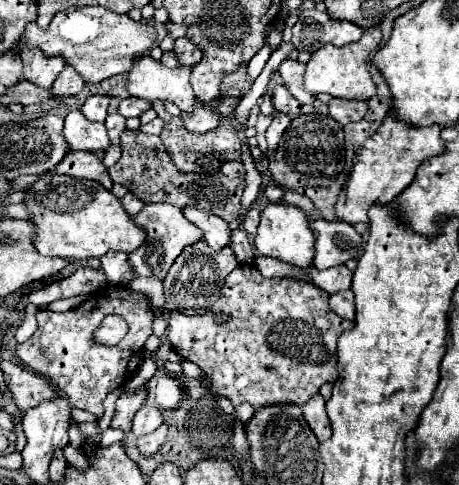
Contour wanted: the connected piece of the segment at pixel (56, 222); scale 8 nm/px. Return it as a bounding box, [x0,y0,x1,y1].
[25,174,145,258]

